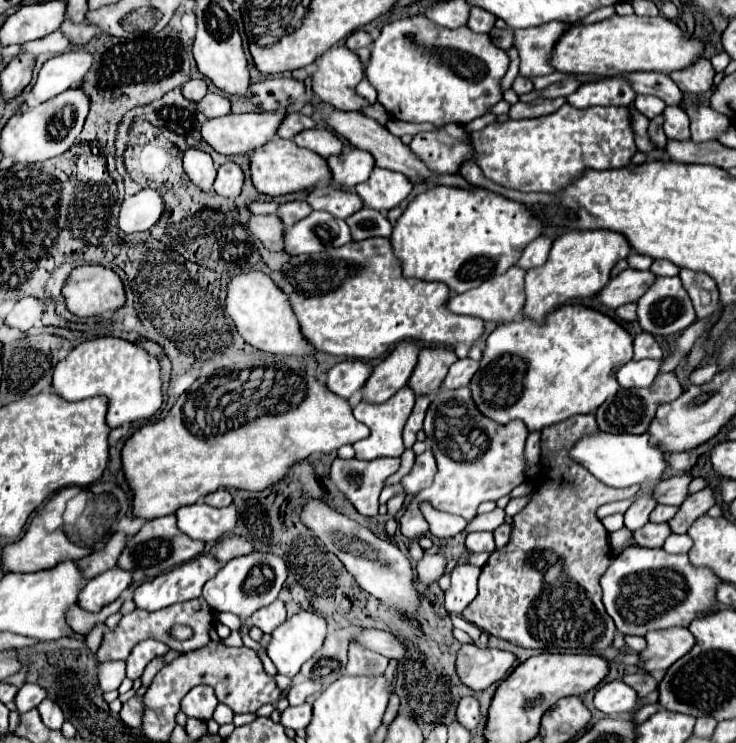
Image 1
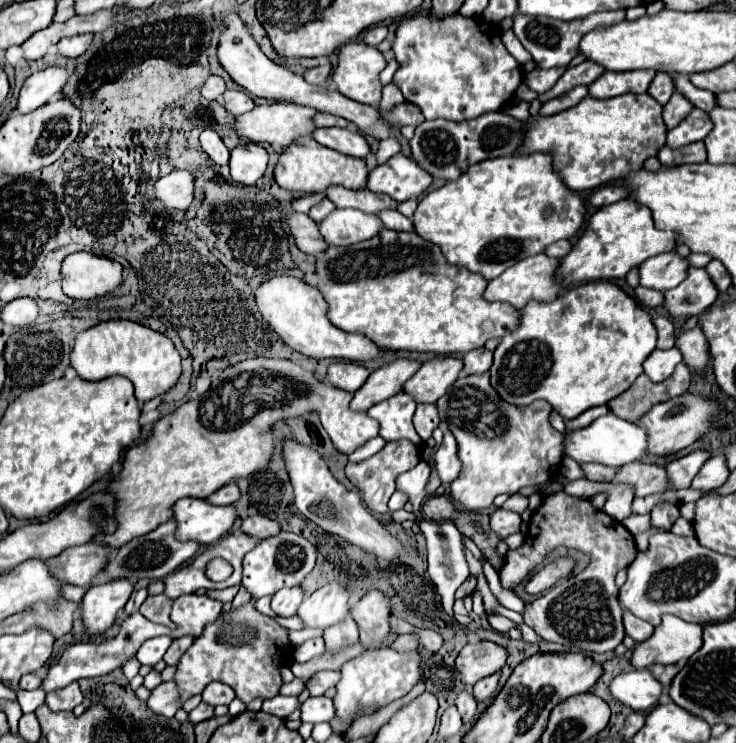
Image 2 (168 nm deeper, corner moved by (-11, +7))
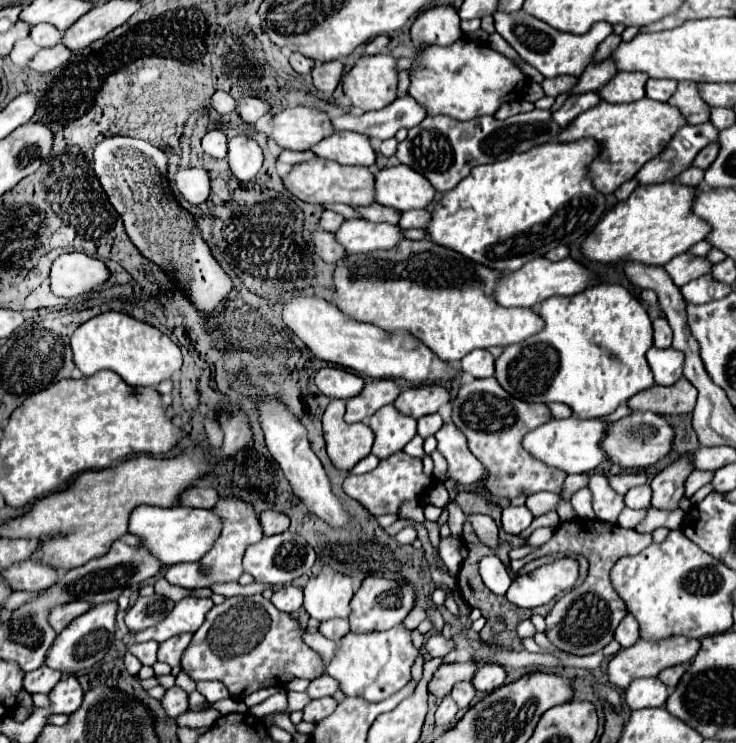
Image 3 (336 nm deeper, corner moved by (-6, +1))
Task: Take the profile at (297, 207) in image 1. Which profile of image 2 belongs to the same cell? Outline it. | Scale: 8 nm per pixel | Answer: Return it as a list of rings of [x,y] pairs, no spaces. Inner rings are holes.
[[[326,198],[326,200],[322,200],[320,204],[316,204],[316,206],[308,212],[308,216],[310,216],[314,222],[322,222],[332,210],[336,210],[336,206]]]

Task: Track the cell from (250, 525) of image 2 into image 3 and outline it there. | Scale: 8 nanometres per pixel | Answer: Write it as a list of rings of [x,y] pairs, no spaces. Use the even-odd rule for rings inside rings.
[[[267,510],[267,512],[259,514],[259,522],[261,522],[261,528],[263,528],[265,536],[281,534],[289,528],[289,518],[285,514],[273,512],[273,510]]]

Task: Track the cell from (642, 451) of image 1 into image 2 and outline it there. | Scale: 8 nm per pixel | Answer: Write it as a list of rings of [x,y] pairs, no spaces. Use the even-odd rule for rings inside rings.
[[[606,414],[594,420],[586,428],[566,432],[562,444],[564,444],[564,454],[574,458],[578,464],[598,462],[606,466],[624,466],[624,464],[636,462],[646,456],[646,440],[648,440],[648,434],[642,428],[638,428],[636,424],[626,422],[614,414]]]

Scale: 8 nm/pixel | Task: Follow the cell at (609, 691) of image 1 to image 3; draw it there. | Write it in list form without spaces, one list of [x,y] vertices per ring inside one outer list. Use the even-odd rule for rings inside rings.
[[[639,678],[629,684],[625,690],[625,704],[631,710],[641,708],[653,708],[653,706],[665,706],[669,698],[667,686],[659,678]]]

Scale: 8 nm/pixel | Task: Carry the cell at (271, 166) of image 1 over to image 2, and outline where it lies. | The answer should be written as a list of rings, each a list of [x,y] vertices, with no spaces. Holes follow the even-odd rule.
[[[304,136],[298,140],[298,144],[284,148],[280,154],[278,166],[274,170],[276,182],[286,188],[286,190],[296,190],[296,192],[324,192],[328,186],[344,186],[352,190],[362,190],[366,188],[368,180],[368,166],[362,158],[352,158],[346,154],[340,154],[336,150],[330,150],[322,144],[318,144],[312,136]]]

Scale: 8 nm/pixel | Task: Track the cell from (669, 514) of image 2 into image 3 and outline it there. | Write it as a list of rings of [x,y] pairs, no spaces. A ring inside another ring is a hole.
[[[683,456],[675,464],[661,470],[651,480],[651,506],[657,510],[677,510],[679,500],[683,498],[683,482],[691,474],[691,470],[693,468],[689,466],[689,456]]]

